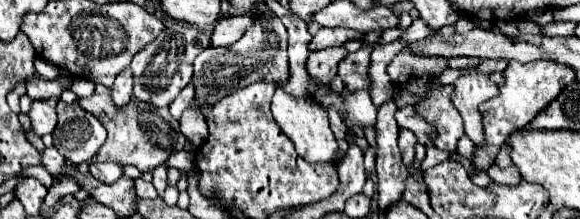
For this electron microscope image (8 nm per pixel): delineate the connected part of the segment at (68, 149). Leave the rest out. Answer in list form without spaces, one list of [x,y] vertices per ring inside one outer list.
[[[60,100],[56,110],[58,124],[52,132],[56,150],[72,164],[90,160],[106,140],[104,126],[92,114],[84,112],[78,100],[72,104]]]

